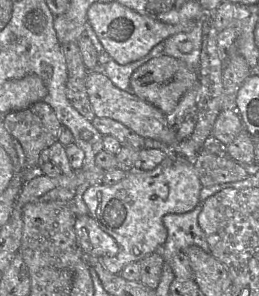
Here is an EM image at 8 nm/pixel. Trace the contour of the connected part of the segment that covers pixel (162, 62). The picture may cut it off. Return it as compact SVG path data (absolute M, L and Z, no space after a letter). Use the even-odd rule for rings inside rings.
M163 54L149 60L131 75L130 89L140 99L169 114L197 79L197 70Z

